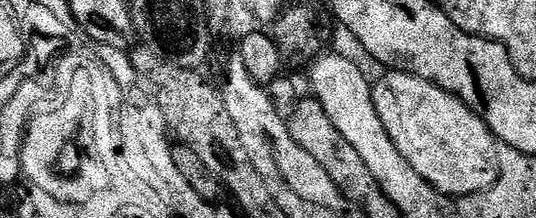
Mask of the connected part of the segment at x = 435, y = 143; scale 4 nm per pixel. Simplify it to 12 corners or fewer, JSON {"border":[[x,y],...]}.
{"border":[[398,71],[374,106],[430,186],[470,198],[500,181],[484,117]]}

